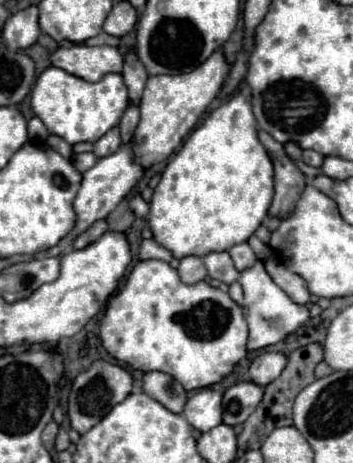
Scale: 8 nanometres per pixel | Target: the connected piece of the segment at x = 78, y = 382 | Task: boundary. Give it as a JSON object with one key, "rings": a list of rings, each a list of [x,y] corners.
{"rings":[[[96,360],[92,362],[92,366],[84,372],[80,372],[72,384],[70,390],[70,398],[68,398],[68,416],[72,422],[72,428],[78,434],[88,432],[92,426],[96,426],[116,404],[120,404],[132,390],[132,376],[110,362],[104,360]]]}

